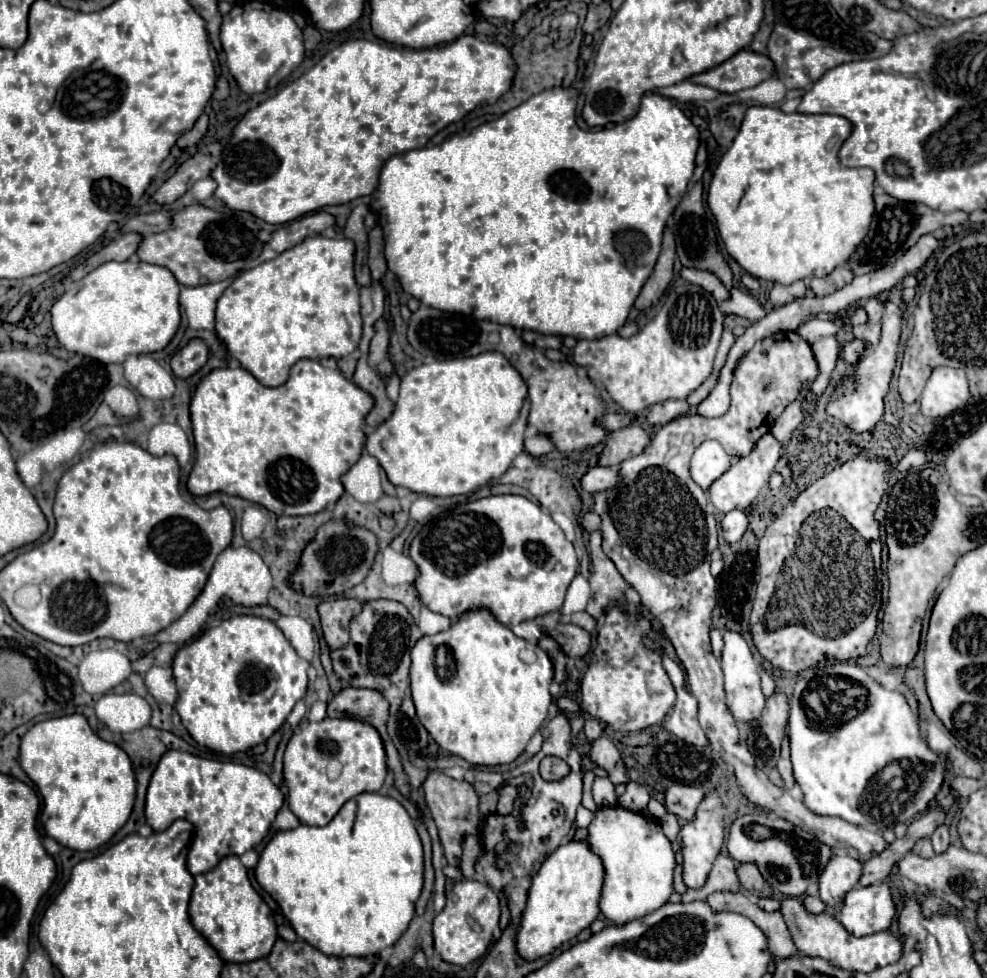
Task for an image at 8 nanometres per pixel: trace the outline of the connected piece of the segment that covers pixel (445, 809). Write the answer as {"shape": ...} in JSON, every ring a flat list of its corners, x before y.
{"shape":[[430,771,422,783,428,809,432,813,432,819,436,821,440,843,444,847,444,857,450,865,458,867,460,855,462,855,462,841,466,835,472,835,478,831,478,825,482,821,482,815,478,813,478,795,474,787,466,781,456,781,440,771]]}

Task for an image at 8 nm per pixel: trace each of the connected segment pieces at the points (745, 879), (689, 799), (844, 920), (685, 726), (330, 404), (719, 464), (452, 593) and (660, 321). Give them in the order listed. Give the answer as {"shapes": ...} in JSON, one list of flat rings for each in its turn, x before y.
{"shapes":[[[742,863,742,865,738,867,738,877,740,877,742,887,744,887,748,893,752,893,752,895,756,895,756,897,770,897,770,895,772,895,770,885,764,881,764,877,760,875,760,871,758,871,756,865,752,865,752,863]],[[674,783,666,789,664,793,664,805,666,811,688,821,694,817,694,811,698,807,698,803,704,799,704,791,692,785,682,785,682,783]],[[886,883,856,887,846,893,840,923,856,937,886,931,896,917,896,901]],[[664,655,664,669,670,675,670,679,676,687,676,693,678,693,676,707,674,707,672,715,668,717,668,721,664,723,664,729,694,747,706,747,708,737,706,737,706,733,698,721,698,715,696,715,696,711,698,711,696,699,686,689,684,671,668,655]],[[302,359,298,361,292,369,290,369,290,377,284,385,280,387,262,387,246,369,214,369,210,375,206,375,200,385,196,387,194,395,192,395,192,403,190,403,190,415,192,415,192,429,194,429,194,443,196,443,196,463,192,467,192,473,188,477,188,491,192,495,208,495,208,493,228,493,228,495,236,495,248,501,254,501,258,505,264,505,268,511,276,513,276,515,312,515,318,513,322,509,326,509,326,505,336,503,342,495,344,495,344,485,340,483,340,477,360,459,362,449,364,449,364,423,366,423,366,415,372,411,372,395,366,393,364,389,360,389,356,383,352,383,350,379,346,379,342,375,342,371,338,369,328,369,318,361,312,359]],[[706,441,692,455,690,475,702,487,702,491,708,491,710,485,722,473,728,471,730,465,732,465,732,459,728,457,728,453,724,453,724,449,716,441]],[[490,495,484,497,484,499,476,499,476,501,470,501,470,503,462,503,462,505,456,505,454,509,448,509,444,513,440,513,440,519,432,519,428,521,420,533,412,539,410,543,410,559,416,563,418,567,418,577,414,581,414,587,418,591,418,597,422,601,422,605,426,605,430,611,434,613,440,613,452,621,460,619,464,613,468,611,476,611,476,609,486,609,488,613,492,613,496,617,496,621,500,621,502,625,518,625,520,621,526,621,526,619,536,619,536,617,542,617,546,613,552,613,552,611,558,611,562,601,564,601,564,593,570,585,570,581,574,579,576,575,576,569,578,569,578,561,576,561,576,553,574,553,574,545,564,537,564,531,552,521,552,517,548,513,544,513,536,503,528,501,526,497,520,495]],[[682,283,668,291,662,307,630,339,610,335,596,341,578,341,574,363,582,365,594,383,602,383,616,405,636,415,654,403,684,401,712,375,722,323,724,313,716,299,698,285]]]}

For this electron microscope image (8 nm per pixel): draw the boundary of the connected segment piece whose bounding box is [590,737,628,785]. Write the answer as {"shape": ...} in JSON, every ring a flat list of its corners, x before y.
{"shape":[[600,737,592,743,590,749,590,759,608,773,610,781,614,785,618,783,628,783,628,769,622,761,620,751,614,747,614,743,608,737]]}

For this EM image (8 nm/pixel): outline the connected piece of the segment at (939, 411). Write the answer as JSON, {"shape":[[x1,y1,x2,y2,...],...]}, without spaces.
{"shape":[[936,367,922,391,922,413,930,419,946,417,970,399,966,373,954,367]]}

